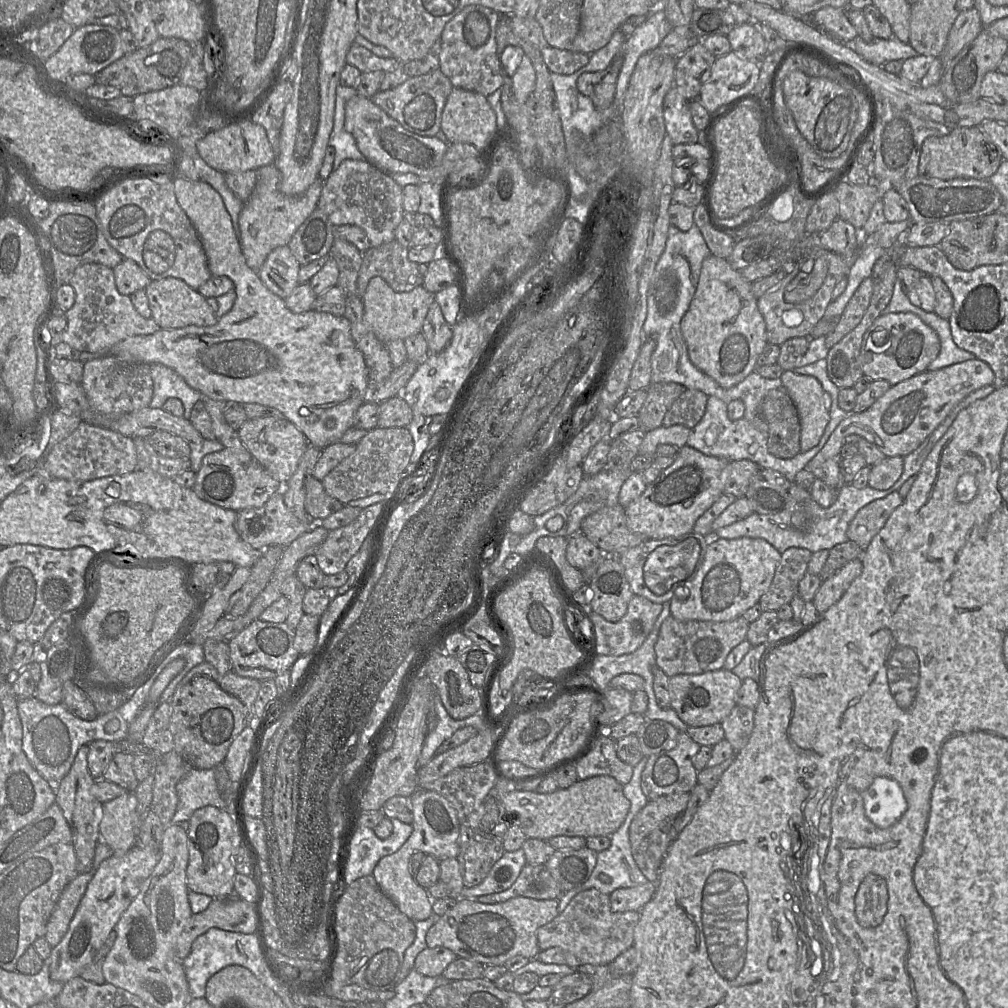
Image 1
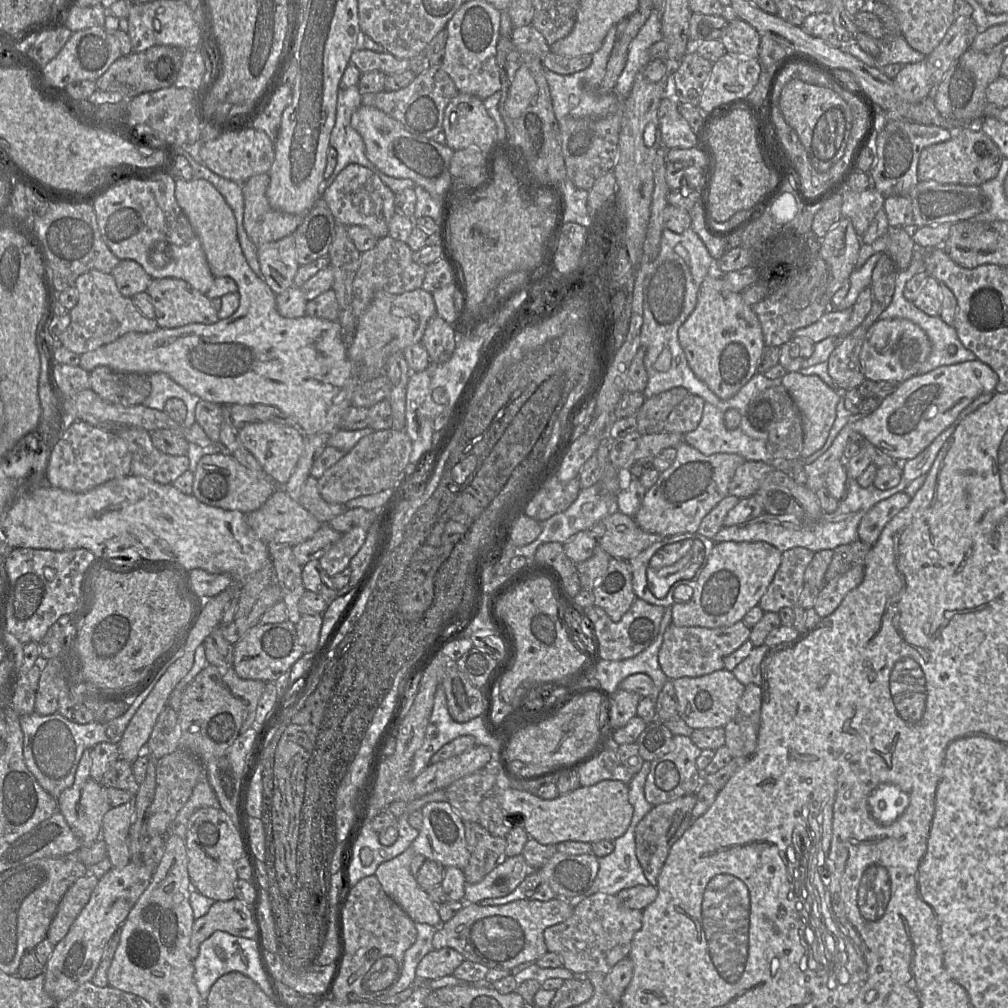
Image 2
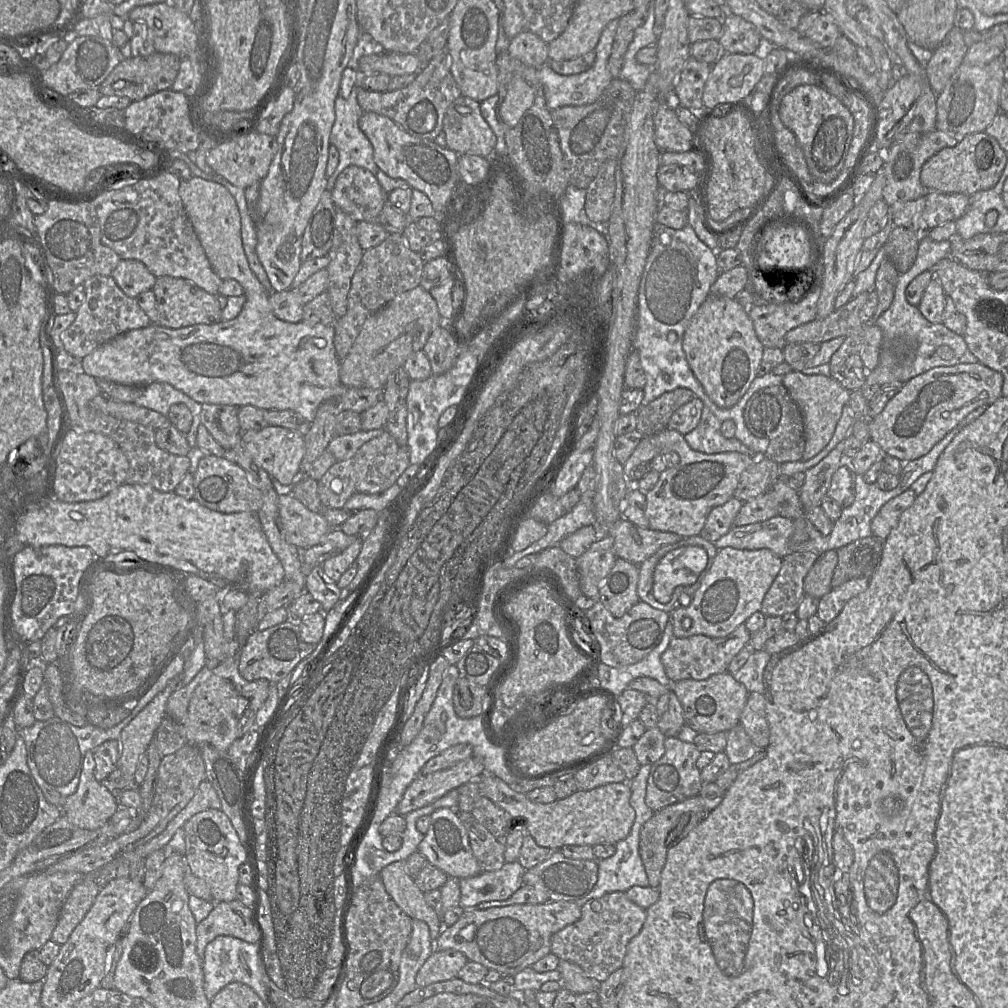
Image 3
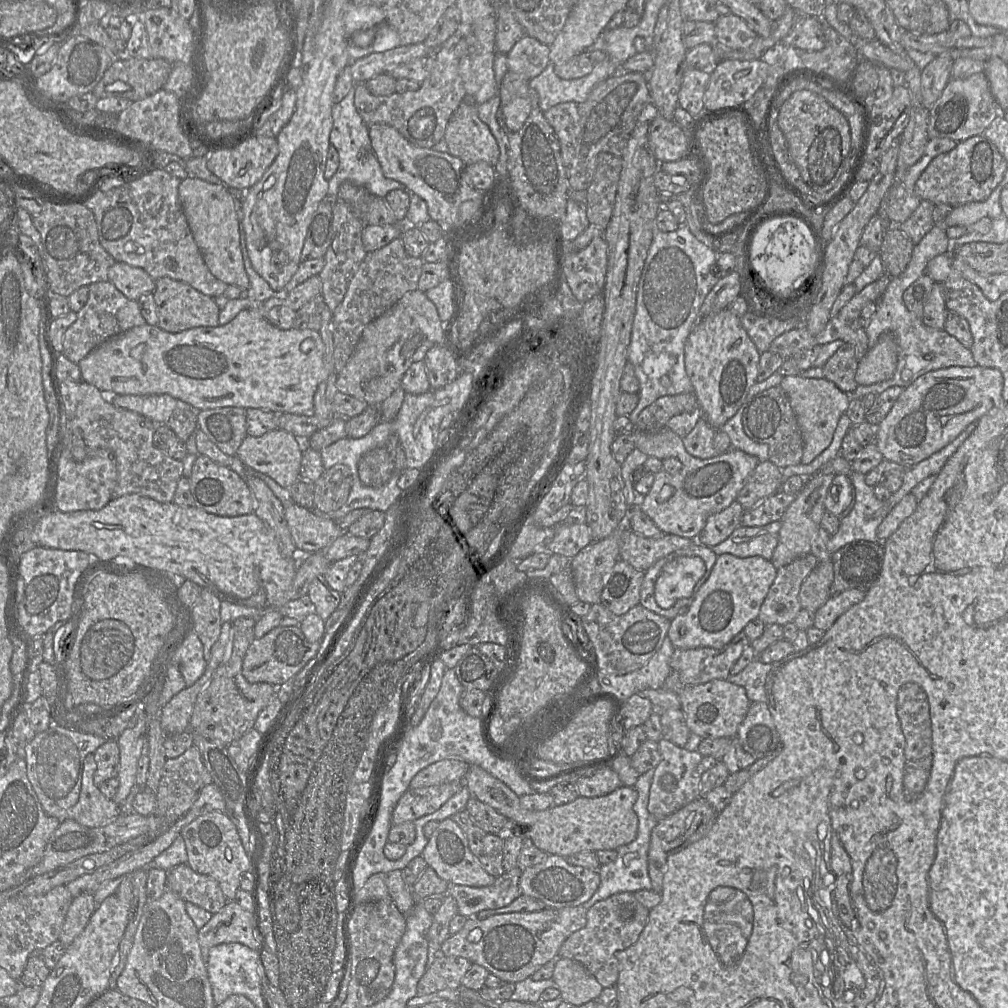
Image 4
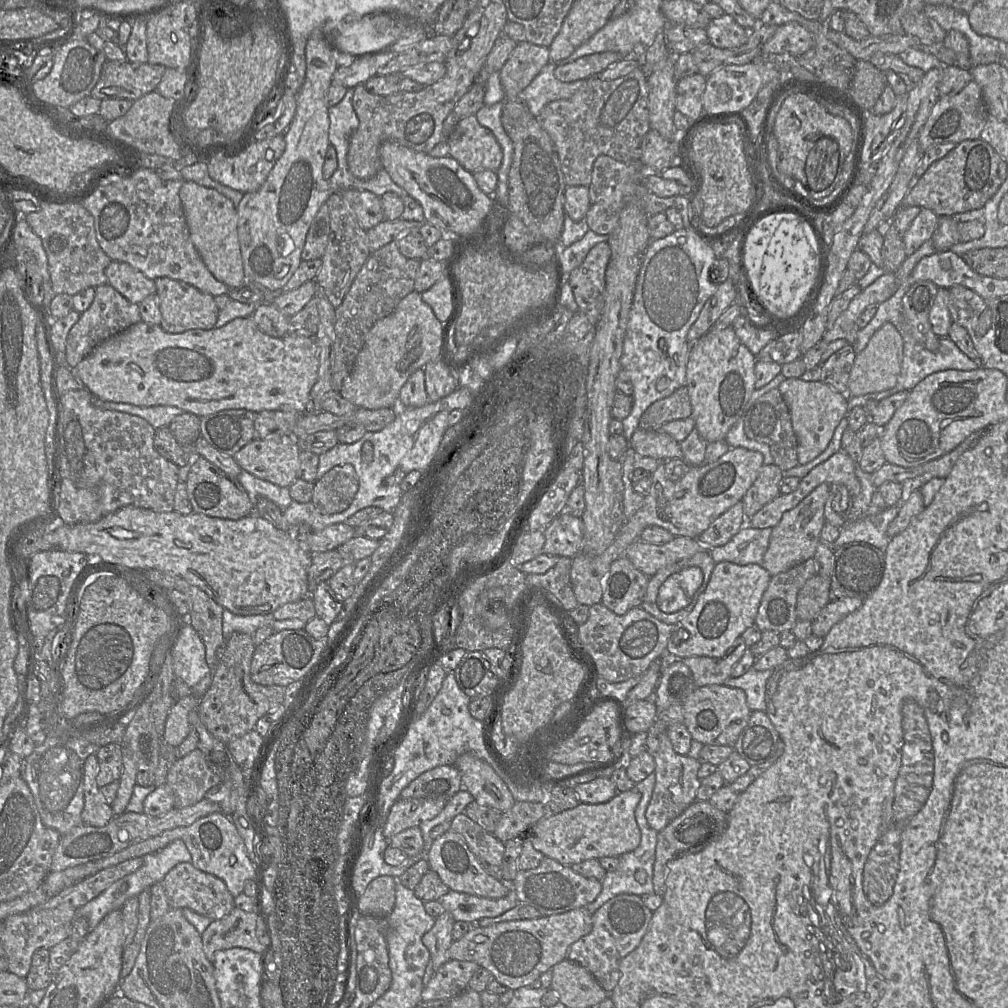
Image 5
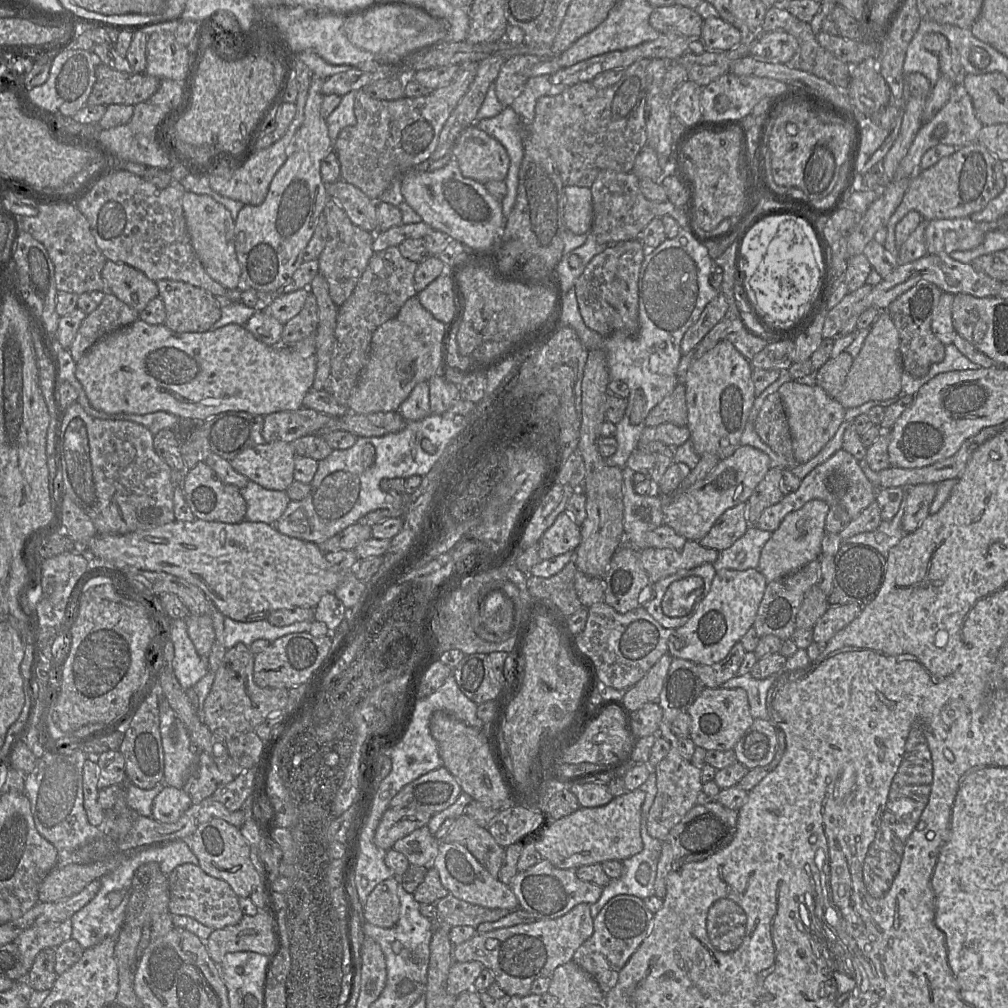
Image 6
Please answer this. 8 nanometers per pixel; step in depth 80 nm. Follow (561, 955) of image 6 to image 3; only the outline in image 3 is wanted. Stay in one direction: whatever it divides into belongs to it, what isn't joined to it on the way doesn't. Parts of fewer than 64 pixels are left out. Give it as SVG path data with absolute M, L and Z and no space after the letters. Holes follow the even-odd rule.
M548 901L545 904L515 904L485 910L464 910L455 924L443 928L435 946L438 951L455 950L463 953L468 961L482 964L489 970L515 976L551 953L552 935L567 925L575 923L580 917L581 907L570 901Z

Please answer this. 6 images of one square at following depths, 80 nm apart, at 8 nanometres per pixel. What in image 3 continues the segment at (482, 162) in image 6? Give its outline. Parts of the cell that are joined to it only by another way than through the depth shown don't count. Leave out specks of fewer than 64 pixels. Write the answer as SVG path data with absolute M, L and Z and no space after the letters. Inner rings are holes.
M461 95L448 107L443 121L447 148L458 155L474 154L492 161L496 136L483 118L480 102Z

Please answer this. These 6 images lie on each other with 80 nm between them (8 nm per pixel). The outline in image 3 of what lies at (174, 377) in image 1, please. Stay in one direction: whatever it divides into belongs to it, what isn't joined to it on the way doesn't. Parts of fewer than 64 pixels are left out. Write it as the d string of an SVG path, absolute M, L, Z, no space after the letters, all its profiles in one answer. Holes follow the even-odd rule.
M153 382L144 386L143 393L133 402L135 405L156 411L167 416L172 405L182 403L187 406L192 415L192 424L185 434L190 448L196 446L196 434L200 423L202 404L196 402L185 393L167 383Z

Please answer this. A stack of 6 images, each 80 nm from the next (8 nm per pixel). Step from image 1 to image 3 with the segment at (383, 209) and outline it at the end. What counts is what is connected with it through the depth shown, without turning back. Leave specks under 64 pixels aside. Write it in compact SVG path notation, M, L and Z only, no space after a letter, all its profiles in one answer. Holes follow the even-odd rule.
M349 166L341 172L331 193L336 209L342 210L356 222L370 223L379 223L379 214L387 202L389 194L382 189L370 171L357 166Z

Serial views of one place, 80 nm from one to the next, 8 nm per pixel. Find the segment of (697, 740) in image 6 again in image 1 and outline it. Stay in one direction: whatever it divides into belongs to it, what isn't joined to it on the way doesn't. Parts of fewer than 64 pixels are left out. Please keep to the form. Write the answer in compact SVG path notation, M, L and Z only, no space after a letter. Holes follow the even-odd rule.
M724 668L701 674L678 674L669 677L671 708L688 727L707 726L721 723L736 705L735 696L742 680Z

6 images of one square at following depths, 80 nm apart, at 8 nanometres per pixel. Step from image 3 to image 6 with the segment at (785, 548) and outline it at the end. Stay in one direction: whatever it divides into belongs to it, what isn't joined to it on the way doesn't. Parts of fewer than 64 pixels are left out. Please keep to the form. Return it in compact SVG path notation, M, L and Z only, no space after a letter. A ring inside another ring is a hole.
M749 525L744 535L737 539L731 547L719 552L717 560L713 563L715 570L758 569L761 551L771 535L770 531Z

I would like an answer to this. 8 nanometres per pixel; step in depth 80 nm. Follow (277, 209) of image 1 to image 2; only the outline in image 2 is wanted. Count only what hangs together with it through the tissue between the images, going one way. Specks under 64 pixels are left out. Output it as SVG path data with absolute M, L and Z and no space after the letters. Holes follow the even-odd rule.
M262 173L252 176L242 184L243 224L256 247L293 234L305 217L273 209L266 196L269 183L269 174Z

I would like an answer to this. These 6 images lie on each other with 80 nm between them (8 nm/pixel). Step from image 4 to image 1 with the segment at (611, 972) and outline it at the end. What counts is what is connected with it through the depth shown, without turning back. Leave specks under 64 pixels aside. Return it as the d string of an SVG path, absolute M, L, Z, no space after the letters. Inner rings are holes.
M590 888L572 898L566 909L537 932L540 950L559 947L565 953L566 965L577 969L584 964L609 965L617 956L633 946L634 929L639 911L613 912L610 895Z

